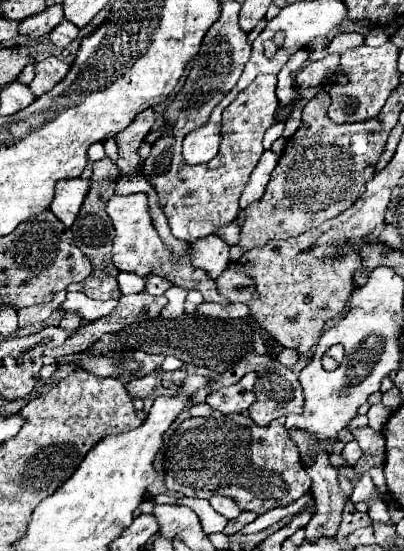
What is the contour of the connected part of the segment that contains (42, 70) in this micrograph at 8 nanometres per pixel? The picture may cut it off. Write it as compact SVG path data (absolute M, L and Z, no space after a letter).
M48 56L46 60L36 62L36 76L30 82L30 90L36 96L52 90L60 80L64 80L70 70L70 65L58 60L56 56Z

